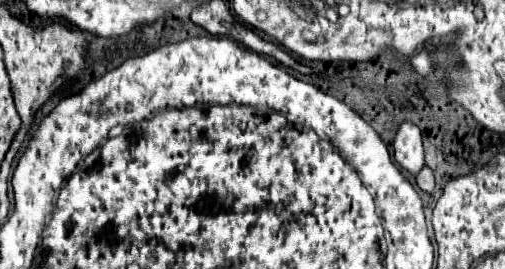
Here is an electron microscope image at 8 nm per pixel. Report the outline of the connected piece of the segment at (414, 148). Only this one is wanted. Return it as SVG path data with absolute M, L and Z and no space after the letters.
M411 122L401 124L393 142L393 158L403 170L407 170L413 176L417 176L419 170L425 166L421 130L415 124Z

